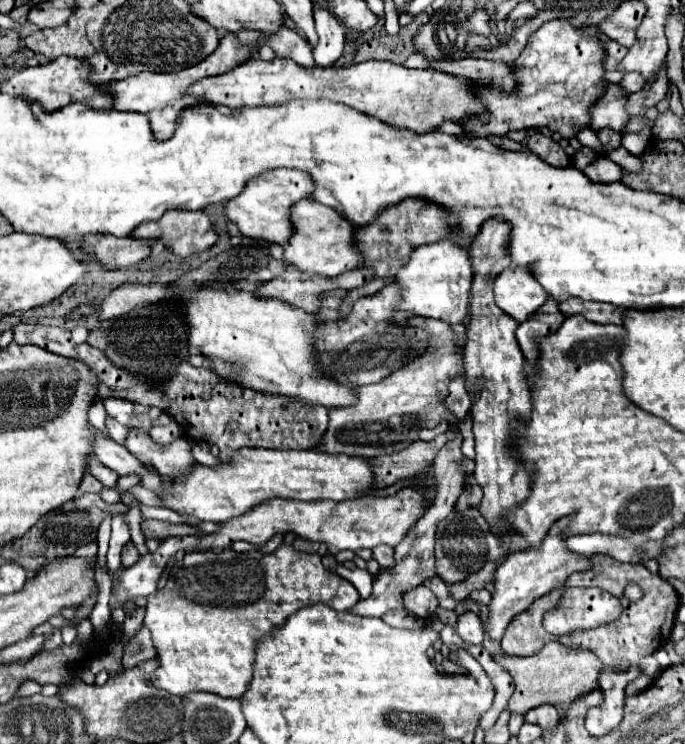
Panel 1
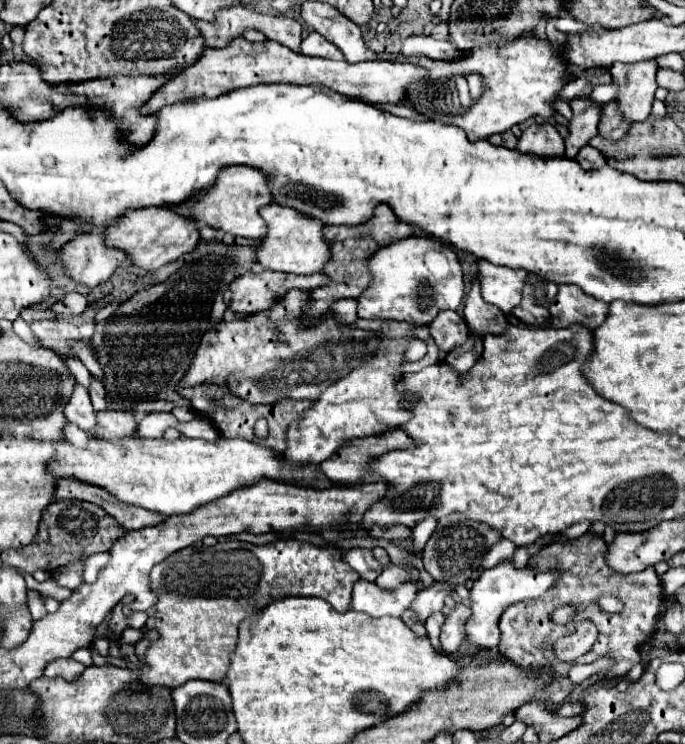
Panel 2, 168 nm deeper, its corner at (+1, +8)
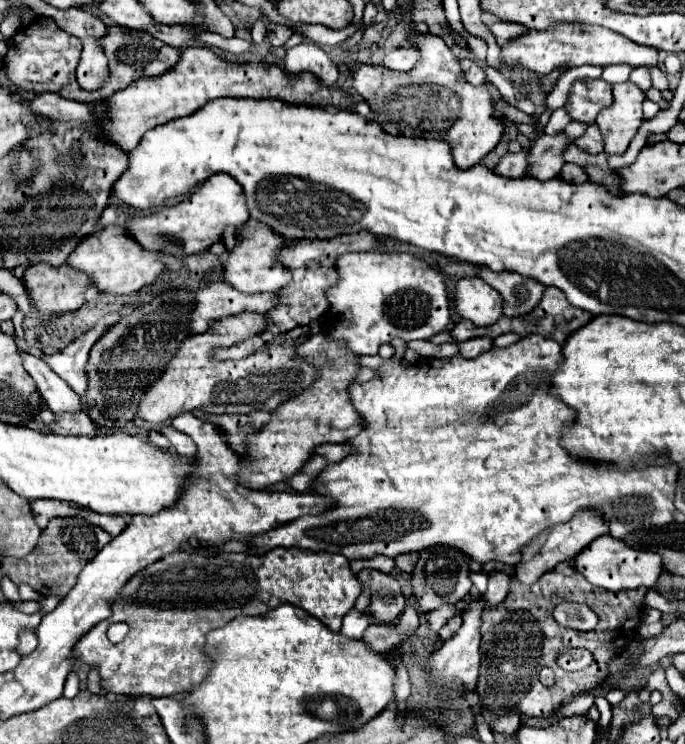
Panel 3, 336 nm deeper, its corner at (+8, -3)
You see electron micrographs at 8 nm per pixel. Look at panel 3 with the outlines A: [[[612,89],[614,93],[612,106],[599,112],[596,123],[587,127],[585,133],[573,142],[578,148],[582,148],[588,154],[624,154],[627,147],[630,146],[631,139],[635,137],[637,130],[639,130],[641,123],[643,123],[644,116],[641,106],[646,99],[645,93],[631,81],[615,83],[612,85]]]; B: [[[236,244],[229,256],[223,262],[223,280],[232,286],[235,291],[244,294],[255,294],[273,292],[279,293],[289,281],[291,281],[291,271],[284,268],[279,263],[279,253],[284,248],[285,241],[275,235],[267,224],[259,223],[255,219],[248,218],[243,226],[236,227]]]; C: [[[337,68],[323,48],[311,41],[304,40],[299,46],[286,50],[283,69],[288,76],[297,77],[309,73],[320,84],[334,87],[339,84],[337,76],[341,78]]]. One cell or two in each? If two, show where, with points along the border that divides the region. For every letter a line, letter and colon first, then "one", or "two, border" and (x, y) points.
A: two, border (596, 123), (601, 138), (604, 152)
B: one
C: one

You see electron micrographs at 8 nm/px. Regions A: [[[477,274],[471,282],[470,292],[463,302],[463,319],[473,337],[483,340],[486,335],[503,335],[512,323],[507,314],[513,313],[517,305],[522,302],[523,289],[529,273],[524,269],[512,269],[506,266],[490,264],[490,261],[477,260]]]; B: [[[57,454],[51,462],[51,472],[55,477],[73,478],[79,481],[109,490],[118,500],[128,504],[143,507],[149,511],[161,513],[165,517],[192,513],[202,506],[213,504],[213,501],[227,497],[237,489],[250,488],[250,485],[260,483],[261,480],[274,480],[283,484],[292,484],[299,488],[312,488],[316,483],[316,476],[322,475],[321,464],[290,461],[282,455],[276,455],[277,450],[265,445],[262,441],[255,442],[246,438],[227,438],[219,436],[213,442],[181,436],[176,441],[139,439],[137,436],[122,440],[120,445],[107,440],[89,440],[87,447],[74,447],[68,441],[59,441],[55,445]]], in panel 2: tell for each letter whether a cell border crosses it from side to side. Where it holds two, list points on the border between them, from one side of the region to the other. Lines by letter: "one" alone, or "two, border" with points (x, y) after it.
A: two, border (478, 273), (481, 296), (506, 314)
B: one

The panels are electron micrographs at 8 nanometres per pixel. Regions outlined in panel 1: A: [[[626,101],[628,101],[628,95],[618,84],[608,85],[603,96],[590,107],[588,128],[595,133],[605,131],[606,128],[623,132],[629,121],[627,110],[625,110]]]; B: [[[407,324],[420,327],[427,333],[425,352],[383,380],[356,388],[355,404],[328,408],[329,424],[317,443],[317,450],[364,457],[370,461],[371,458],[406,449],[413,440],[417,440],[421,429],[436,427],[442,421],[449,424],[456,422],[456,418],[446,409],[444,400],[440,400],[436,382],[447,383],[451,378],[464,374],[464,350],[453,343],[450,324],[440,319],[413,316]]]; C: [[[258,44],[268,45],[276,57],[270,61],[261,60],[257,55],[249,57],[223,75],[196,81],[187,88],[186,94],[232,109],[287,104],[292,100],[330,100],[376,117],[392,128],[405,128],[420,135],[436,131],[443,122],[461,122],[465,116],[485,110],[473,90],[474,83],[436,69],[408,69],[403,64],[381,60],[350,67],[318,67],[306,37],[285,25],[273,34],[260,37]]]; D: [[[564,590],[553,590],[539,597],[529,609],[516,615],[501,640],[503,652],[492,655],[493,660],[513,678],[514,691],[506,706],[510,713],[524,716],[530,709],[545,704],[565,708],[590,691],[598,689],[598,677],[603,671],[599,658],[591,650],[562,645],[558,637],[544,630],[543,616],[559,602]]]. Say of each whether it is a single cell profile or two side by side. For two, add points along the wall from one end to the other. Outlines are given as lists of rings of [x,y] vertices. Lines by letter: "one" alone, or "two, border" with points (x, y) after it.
A: one
B: one
C: two, border (276, 56), (292, 59), (302, 66), (316, 66)
D: two, border (557, 640), (548, 641), (534, 654), (512, 655), (503, 652)

